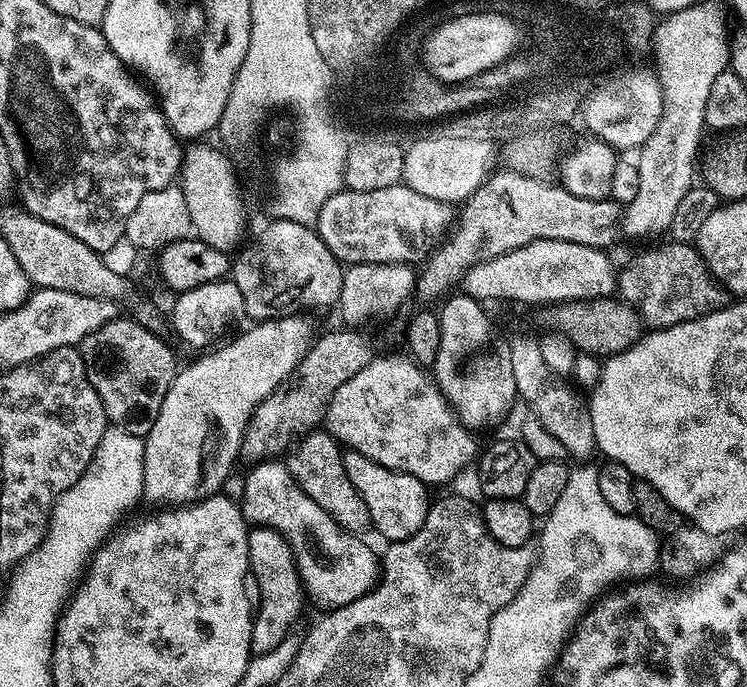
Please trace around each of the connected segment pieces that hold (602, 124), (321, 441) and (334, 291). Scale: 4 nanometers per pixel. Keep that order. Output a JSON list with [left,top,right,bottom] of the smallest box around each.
[[582,71,663,150],[286,430,372,534],[230,219,344,322]]

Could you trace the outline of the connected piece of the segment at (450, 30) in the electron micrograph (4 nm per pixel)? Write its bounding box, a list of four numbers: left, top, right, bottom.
[422,12,517,85]

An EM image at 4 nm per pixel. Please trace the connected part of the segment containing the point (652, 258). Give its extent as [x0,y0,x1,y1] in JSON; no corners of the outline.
[619,243,729,330]

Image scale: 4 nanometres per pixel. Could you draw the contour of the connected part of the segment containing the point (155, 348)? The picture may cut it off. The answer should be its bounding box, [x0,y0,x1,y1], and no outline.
[78,318,178,438]

